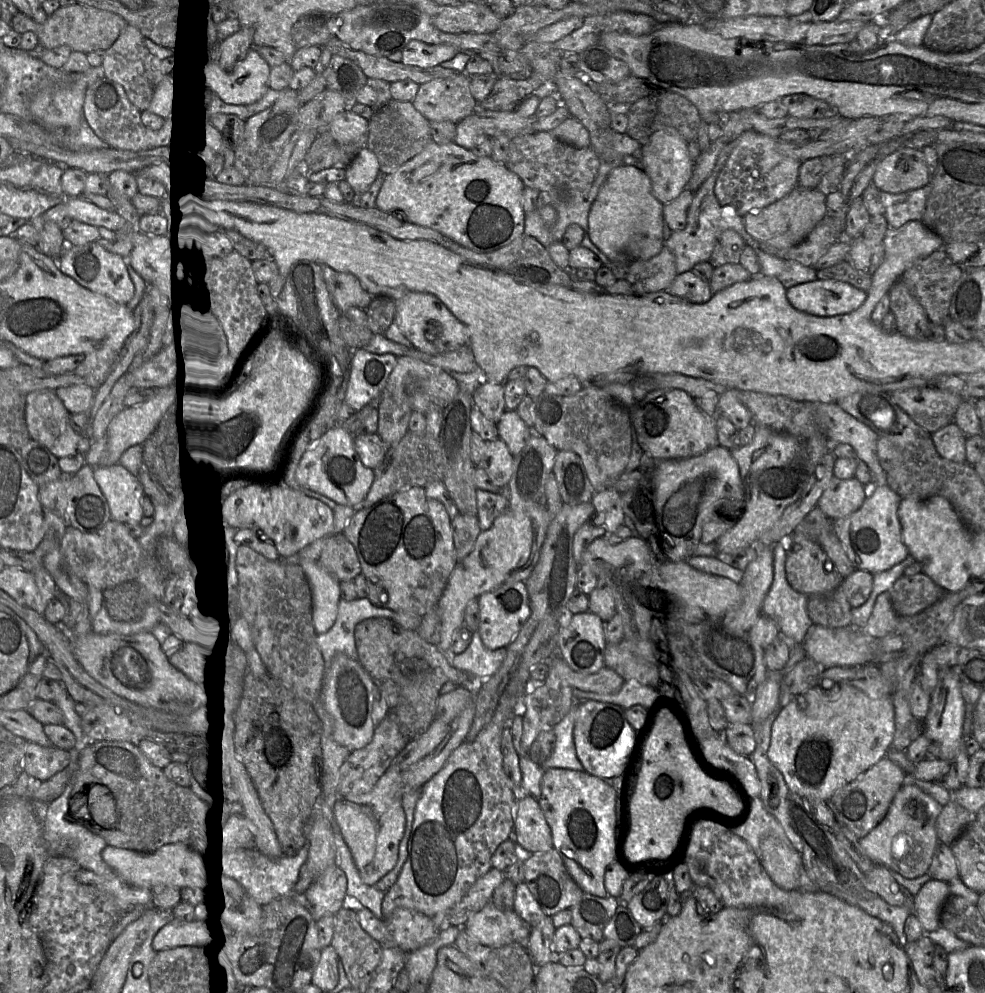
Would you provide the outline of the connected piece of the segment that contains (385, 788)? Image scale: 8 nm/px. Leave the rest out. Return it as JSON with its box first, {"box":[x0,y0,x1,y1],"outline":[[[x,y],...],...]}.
{"box":[333,764,405,885],"outline":[[[395,764],[387,769],[369,792],[361,795],[345,795],[340,797],[333,806],[334,821],[351,852],[362,881],[367,885],[375,885],[377,881],[393,869],[397,862],[399,843],[405,828],[402,797],[401,771]]]}

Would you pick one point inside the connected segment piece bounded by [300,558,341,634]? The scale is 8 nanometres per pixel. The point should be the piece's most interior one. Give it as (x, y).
(325, 589)

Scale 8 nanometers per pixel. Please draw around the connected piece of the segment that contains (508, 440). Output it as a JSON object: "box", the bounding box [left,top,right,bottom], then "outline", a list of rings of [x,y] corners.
{"box":[497,410,533,455],"outline":[[[506,410],[497,423],[498,436],[512,455],[518,455],[530,440],[533,431],[516,410]]]}

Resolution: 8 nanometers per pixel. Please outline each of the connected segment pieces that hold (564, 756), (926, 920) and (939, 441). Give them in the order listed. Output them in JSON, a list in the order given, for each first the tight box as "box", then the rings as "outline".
[{"box":[543,703,583,771],"outline":[[[576,703],[570,711],[553,728],[556,742],[554,750],[543,764],[544,770],[550,768],[566,768],[577,771],[583,771],[583,765],[579,761],[573,739],[573,730],[576,720]]]},{"box":[913,879,950,932],"outline":[[[931,879],[914,896],[913,914],[920,921],[924,932],[933,932],[941,926],[940,913],[950,895],[947,882]]]},{"box":[931,423,967,463],"outline":[[[950,423],[931,435],[936,450],[943,458],[956,463],[967,463],[967,436],[956,423]]]}]

